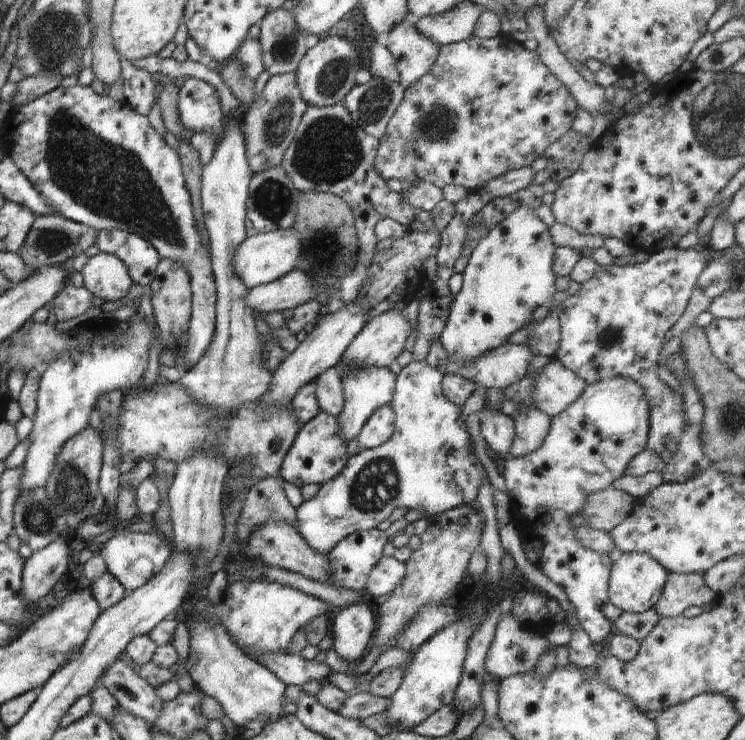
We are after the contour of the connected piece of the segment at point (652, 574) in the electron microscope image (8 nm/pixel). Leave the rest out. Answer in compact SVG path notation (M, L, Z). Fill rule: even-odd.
M621 553L613 563L609 576L609 602L623 612L643 613L655 607L664 583L667 579L667 570L655 558L646 553Z

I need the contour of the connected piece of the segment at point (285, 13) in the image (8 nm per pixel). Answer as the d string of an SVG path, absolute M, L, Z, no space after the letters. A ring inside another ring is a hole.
M280 7L265 14L260 24L259 43L263 50L263 65L266 72L269 72L270 76L296 72L299 62L308 52L308 34L298 28L293 12Z

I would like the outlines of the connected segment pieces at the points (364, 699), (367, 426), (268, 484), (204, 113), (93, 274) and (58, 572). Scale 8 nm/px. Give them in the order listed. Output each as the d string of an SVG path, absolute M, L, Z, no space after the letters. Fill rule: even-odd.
M358 693L344 701L338 713L343 717L363 721L372 715L382 716L386 712L391 700L372 693Z
M384 405L376 409L357 434L359 445L371 449L384 444L394 432L394 419L395 414L390 406Z
M263 477L249 491L236 527L236 538L248 538L256 526L266 523L288 523L297 526L297 510L280 487L283 478Z
M188 78L179 88L179 117L185 128L207 132L218 142L224 130L224 114L217 90L204 80Z
M102 251L87 260L81 273L86 290L105 301L122 300L134 283L124 262Z
M60 538L33 552L23 570L24 596L36 606L40 598L51 592L60 577L68 571L69 547L65 538Z

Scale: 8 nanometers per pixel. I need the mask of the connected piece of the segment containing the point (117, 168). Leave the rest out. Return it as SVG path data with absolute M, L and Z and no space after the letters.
M77 84L73 88L63 88L60 86L51 90L48 94L44 94L44 96L30 101L28 104L22 105L17 109L10 108L6 120L2 122L2 134L4 136L4 141L1 147L5 151L5 154L9 155L19 169L23 171L23 174L27 176L28 180L38 188L42 198L52 210L57 211L58 214L62 215L64 218L86 225L97 231L120 229L121 231L127 230L132 234L140 235L154 246L161 259L170 259L171 261L179 262L187 270L192 291L192 304L191 317L189 318L189 335L187 343L185 344L185 364L188 368L192 368L196 365L200 357L203 357L203 354L207 352L208 345L213 341L217 290L215 289L211 260L197 229L191 198L184 180L179 154L150 126L147 116L138 114L126 100L116 102L114 98L110 98L110 96L96 84L84 87Z

